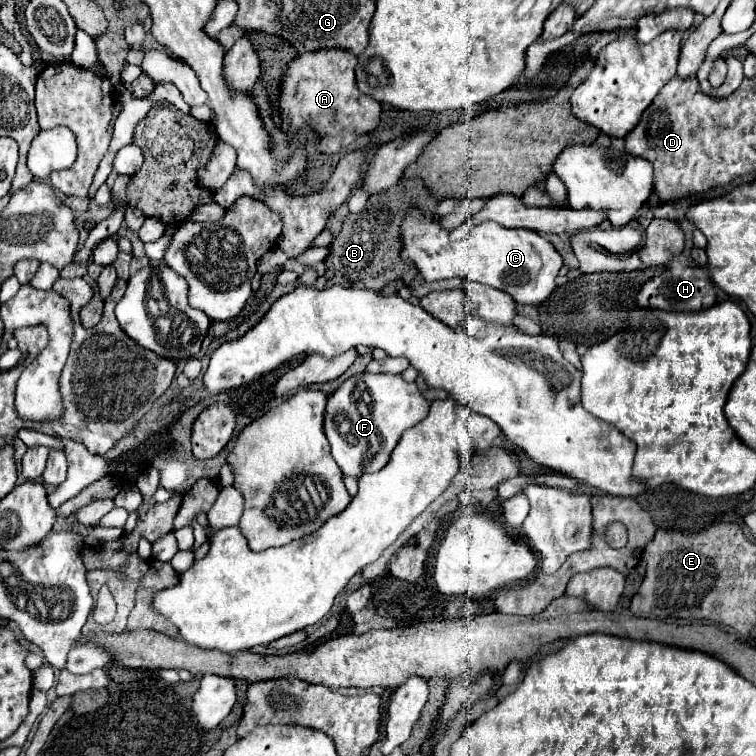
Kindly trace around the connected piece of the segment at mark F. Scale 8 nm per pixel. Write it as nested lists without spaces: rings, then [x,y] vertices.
[[[359,373],[355,377],[349,377],[335,393],[331,393],[327,403],[327,415],[325,415],[325,435],[331,443],[333,459],[341,467],[343,475],[361,477],[363,473],[375,473],[385,467],[389,461],[391,451],[395,449],[397,441],[401,439],[403,431],[415,427],[419,421],[423,421],[429,413],[429,401],[421,395],[419,387],[415,383],[405,383],[401,375],[389,375],[389,373]]]

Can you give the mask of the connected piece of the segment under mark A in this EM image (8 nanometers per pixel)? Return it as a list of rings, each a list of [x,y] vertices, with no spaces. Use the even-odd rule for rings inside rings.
[[[321,49],[303,53],[293,63],[281,81],[281,127],[293,133],[303,123],[315,123],[323,135],[319,149],[323,153],[339,153],[343,147],[353,143],[359,135],[373,131],[381,119],[381,105],[359,91],[355,79],[355,65],[359,57],[343,49]]]

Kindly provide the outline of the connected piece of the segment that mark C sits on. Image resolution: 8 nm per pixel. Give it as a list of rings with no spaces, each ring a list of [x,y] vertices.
[[[407,207],[403,211],[403,221],[401,221],[401,261],[415,267],[419,275],[427,281],[441,281],[441,279],[451,279],[451,277],[461,277],[461,279],[473,279],[477,283],[489,285],[493,289],[507,291],[515,303],[521,305],[539,305],[543,303],[555,289],[555,277],[563,265],[561,255],[555,251],[555,247],[543,239],[539,233],[529,231],[529,229],[505,229],[499,223],[481,223],[481,225],[461,225],[455,229],[445,229],[441,227],[437,217],[427,217],[415,207]]]

